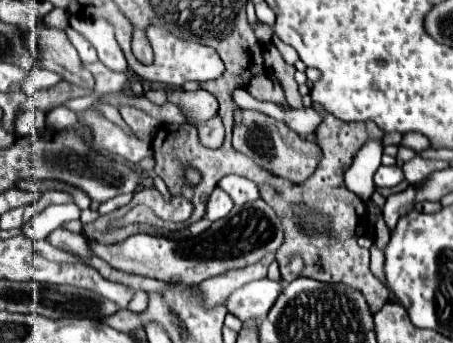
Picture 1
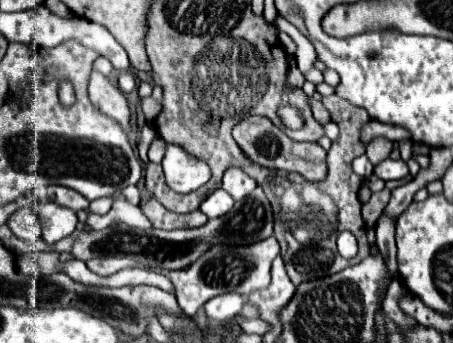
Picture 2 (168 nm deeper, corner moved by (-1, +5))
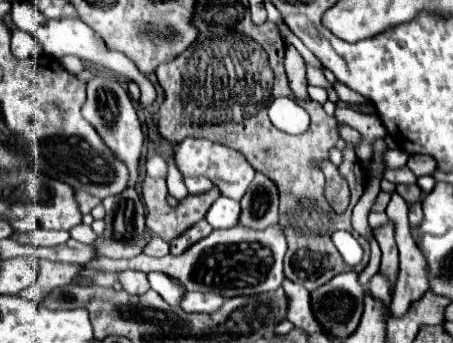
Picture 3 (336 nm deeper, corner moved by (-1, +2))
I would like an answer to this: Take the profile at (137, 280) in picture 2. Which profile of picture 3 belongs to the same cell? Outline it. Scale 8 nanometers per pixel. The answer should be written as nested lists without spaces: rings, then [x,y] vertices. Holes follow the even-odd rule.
[[[154,271],[154,273],[148,275],[148,281],[150,281],[150,287],[152,287],[156,293],[160,293],[170,305],[176,305],[178,297],[184,295],[184,291],[178,289],[178,287],[168,279],[168,275],[164,275],[164,273],[156,273],[156,271]]]

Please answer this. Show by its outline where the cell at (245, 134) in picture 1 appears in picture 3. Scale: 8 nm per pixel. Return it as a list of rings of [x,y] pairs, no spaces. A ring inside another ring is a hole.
[[[330,161],[322,163],[322,171],[326,175],[326,201],[336,213],[344,213],[350,203],[350,191],[348,183],[344,183],[344,177],[340,175],[338,167]]]

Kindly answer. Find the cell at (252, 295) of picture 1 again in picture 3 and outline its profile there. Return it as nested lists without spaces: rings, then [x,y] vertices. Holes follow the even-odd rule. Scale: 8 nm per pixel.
[[[186,291],[180,297],[178,307],[184,309],[186,313],[212,313],[222,305],[220,295],[212,293],[200,293],[200,291]]]

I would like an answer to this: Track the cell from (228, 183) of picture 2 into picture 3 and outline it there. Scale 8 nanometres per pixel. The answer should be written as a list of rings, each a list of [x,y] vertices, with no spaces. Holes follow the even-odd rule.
[[[196,137],[182,139],[182,143],[174,147],[174,163],[184,177],[206,177],[220,189],[222,195],[236,201],[244,197],[248,185],[254,179],[254,167],[244,159],[242,153],[224,145],[216,145],[208,139],[196,139]]]

